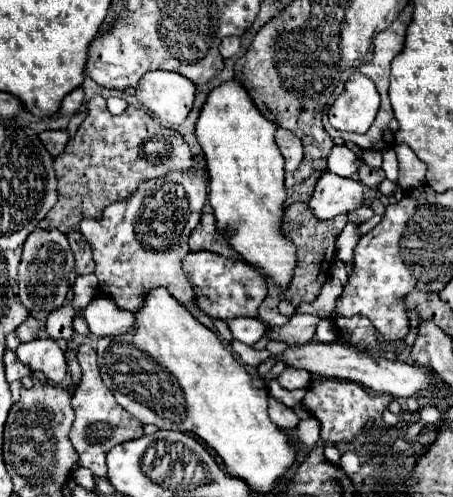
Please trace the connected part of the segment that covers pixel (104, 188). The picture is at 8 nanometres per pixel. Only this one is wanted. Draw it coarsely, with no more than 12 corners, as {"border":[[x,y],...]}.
{"border":[[100,94],[54,158],[58,202],[38,224],[96,266],[84,218],[194,156],[146,110]]}

